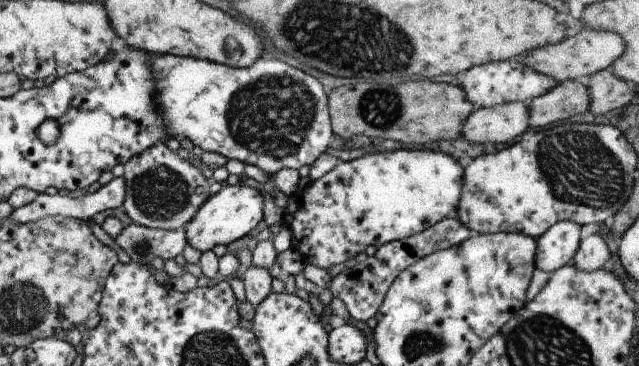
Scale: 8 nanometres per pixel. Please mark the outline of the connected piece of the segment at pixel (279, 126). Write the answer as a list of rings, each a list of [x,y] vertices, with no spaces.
[[[150,53],[148,58],[158,114],[164,123],[166,134],[171,138],[189,138],[194,146],[199,146],[204,151],[222,154],[229,160],[241,160],[245,165],[254,164],[270,173],[311,166],[325,153],[333,138],[327,94],[321,82],[285,62],[259,58],[255,64],[239,68],[169,53],[160,56]]]

